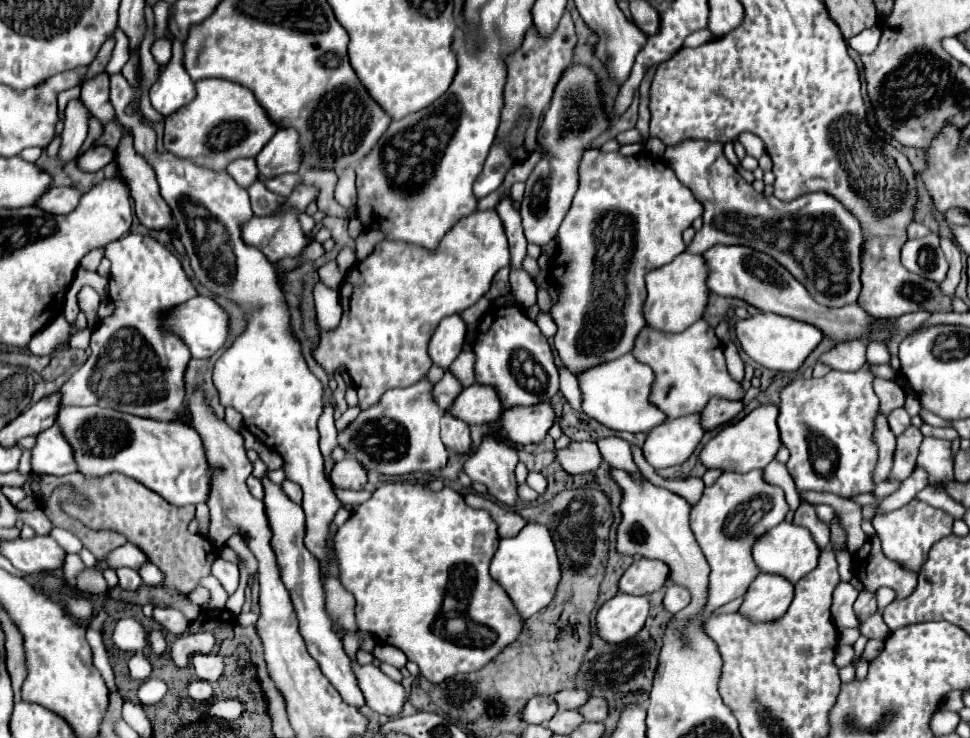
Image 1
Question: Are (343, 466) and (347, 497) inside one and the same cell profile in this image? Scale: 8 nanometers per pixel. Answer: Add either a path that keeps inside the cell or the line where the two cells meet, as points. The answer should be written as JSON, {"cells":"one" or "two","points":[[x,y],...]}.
{"cells":"two","points":[[335,487],[350,490],[363,490],[364,488],[368,488]]}

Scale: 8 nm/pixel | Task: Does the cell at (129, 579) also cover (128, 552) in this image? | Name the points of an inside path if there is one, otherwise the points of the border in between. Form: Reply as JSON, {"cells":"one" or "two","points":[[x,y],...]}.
{"cells":"two","points":[[116,571],[118,570],[118,568],[121,567],[133,568],[134,570],[139,571]]}

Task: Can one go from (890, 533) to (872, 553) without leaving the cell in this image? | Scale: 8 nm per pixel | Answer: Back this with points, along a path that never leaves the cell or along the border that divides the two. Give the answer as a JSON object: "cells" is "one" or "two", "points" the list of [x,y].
{"cells":"two","points":[[876,535],[880,539],[884,554],[890,560],[895,560],[909,571],[917,573]]}

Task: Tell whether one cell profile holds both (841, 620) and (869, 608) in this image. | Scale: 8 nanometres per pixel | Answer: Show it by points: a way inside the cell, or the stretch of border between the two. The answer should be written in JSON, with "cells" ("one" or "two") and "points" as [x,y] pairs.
{"cells":"two","points":[[851,581],[851,583],[859,590],[858,598],[856,598],[853,607],[856,616],[860,619],[861,623]]}

